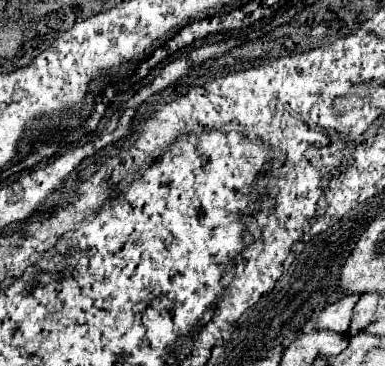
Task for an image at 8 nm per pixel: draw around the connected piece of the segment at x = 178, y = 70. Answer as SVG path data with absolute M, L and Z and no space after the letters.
M180 57L165 65L161 72L151 82L151 86L171 86L175 81L187 75L189 71L188 58Z

